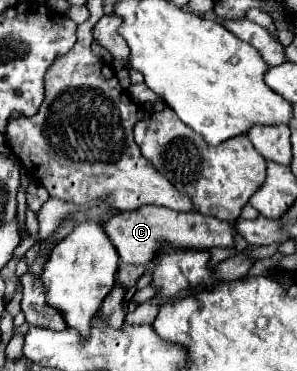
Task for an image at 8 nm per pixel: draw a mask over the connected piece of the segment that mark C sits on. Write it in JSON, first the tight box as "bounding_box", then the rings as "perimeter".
{"bounding_box":[100,205,236,265],"perimeter":[[[144,205],[142,209],[134,209],[134,211],[120,211],[104,219],[100,225],[106,231],[108,239],[112,241],[112,245],[116,247],[120,263],[132,263],[132,265],[148,265],[162,243],[180,249],[232,247],[234,245],[232,237],[236,233],[232,223],[220,221],[216,217],[206,217],[196,211],[178,213],[158,205]]]}

